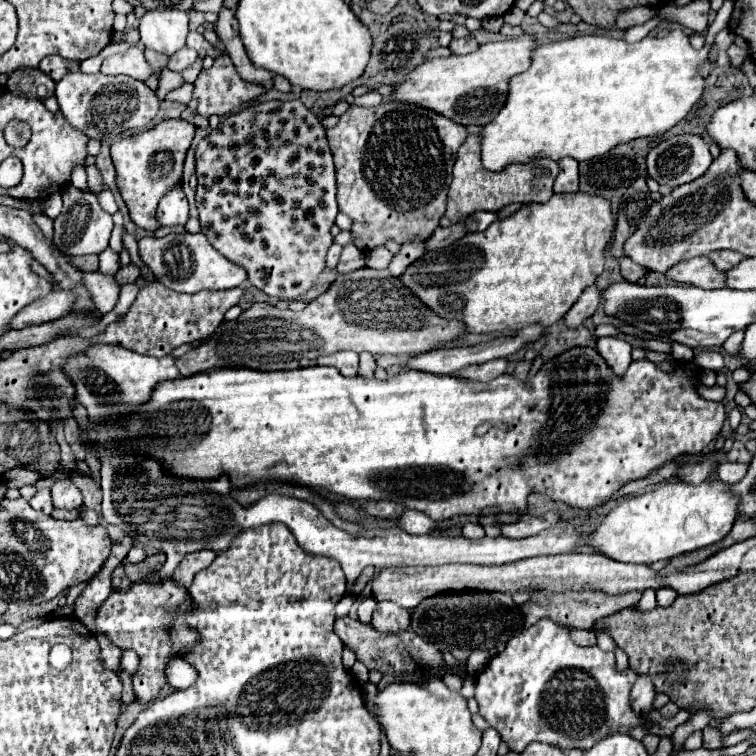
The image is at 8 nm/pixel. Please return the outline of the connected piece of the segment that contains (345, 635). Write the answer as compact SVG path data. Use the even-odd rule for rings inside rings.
M344 616L344 618L336 618L334 632L338 634L338 638L350 650L356 652L360 662L364 662L370 670L380 670L382 674L396 674L396 676L400 676L404 672L414 672L414 670L418 670L422 666L436 668L436 666L442 664L442 654L438 652L438 648L434 648L432 644L422 640L412 630L384 634L384 632L374 630L370 624L362 624L360 620L352 620L350 616Z

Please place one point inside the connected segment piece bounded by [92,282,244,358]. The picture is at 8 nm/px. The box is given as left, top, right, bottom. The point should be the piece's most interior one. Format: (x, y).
(159, 320)

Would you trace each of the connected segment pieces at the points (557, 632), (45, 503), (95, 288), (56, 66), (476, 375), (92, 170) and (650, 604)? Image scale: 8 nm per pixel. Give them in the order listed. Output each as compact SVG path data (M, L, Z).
M538 620L534 626L512 636L504 652L494 656L488 666L476 676L474 698L480 704L480 714L486 722L496 728L510 750L522 752L532 742L546 742L562 750L590 750L602 738L622 732L626 734L638 724L640 716L630 708L630 690L638 674L628 668L626 672L616 670L612 652L602 652L598 646L582 648L570 640L570 632L560 628L552 620Z
M38 490L36 496L30 500L30 506L34 510L50 514L54 510L54 504L52 504L52 498L50 498L50 490Z
M100 271L84 272L84 284L92 292L92 300L98 306L100 314L106 314L116 306L120 286L116 284L114 276L106 276Z
M46 56L46 58L40 62L40 70L46 72L54 82L58 82L68 70L70 70L70 72L80 70L80 64L74 62L74 60L66 60L66 58L62 58L62 56Z
M496 358L496 360L484 362L484 364L472 364L472 366L468 366L468 368L462 368L462 370L456 372L454 376L456 376L456 378L464 378L464 380L490 382L490 380L494 380L496 376L504 374L506 364L508 364L508 362L506 362L504 358Z
M86 166L86 172L88 172L88 188L92 192L98 192L100 186L102 186L102 176L100 176L100 170L96 166Z
M644 592L642 598L640 598L640 602L638 602L634 608L638 608L638 610L652 610L652 608L656 608L656 606L658 606L658 602L656 602L656 592Z

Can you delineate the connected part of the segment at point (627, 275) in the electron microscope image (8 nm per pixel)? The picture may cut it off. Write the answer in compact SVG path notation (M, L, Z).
M622 256L622 258L620 258L620 274L622 274L624 280L628 280L628 282L638 282L642 276L646 276L646 272L648 272L648 270L646 270L644 266L632 262L628 256Z

